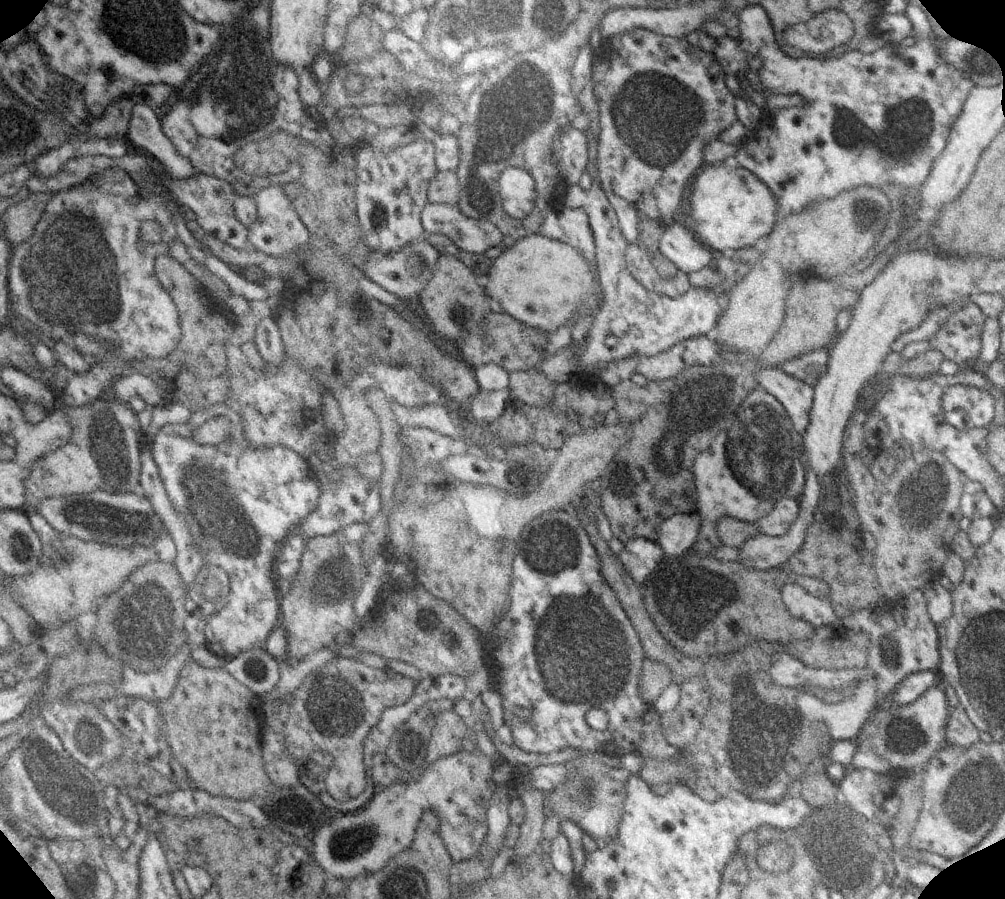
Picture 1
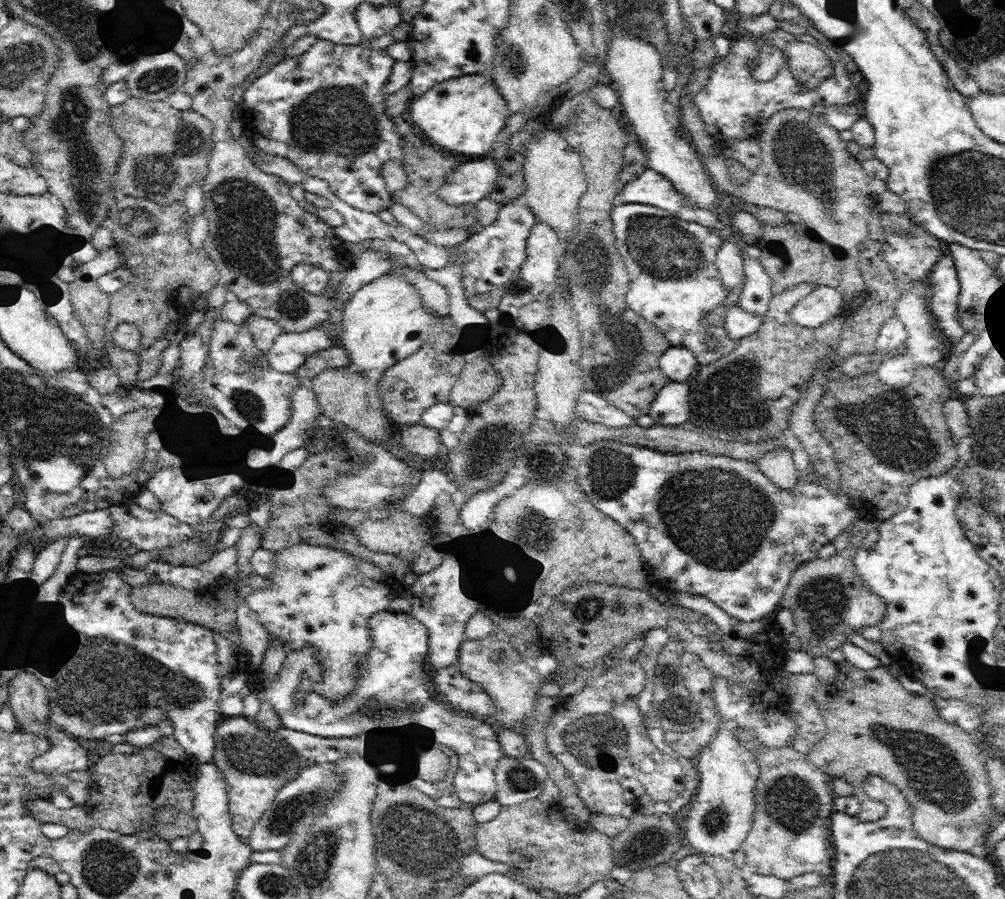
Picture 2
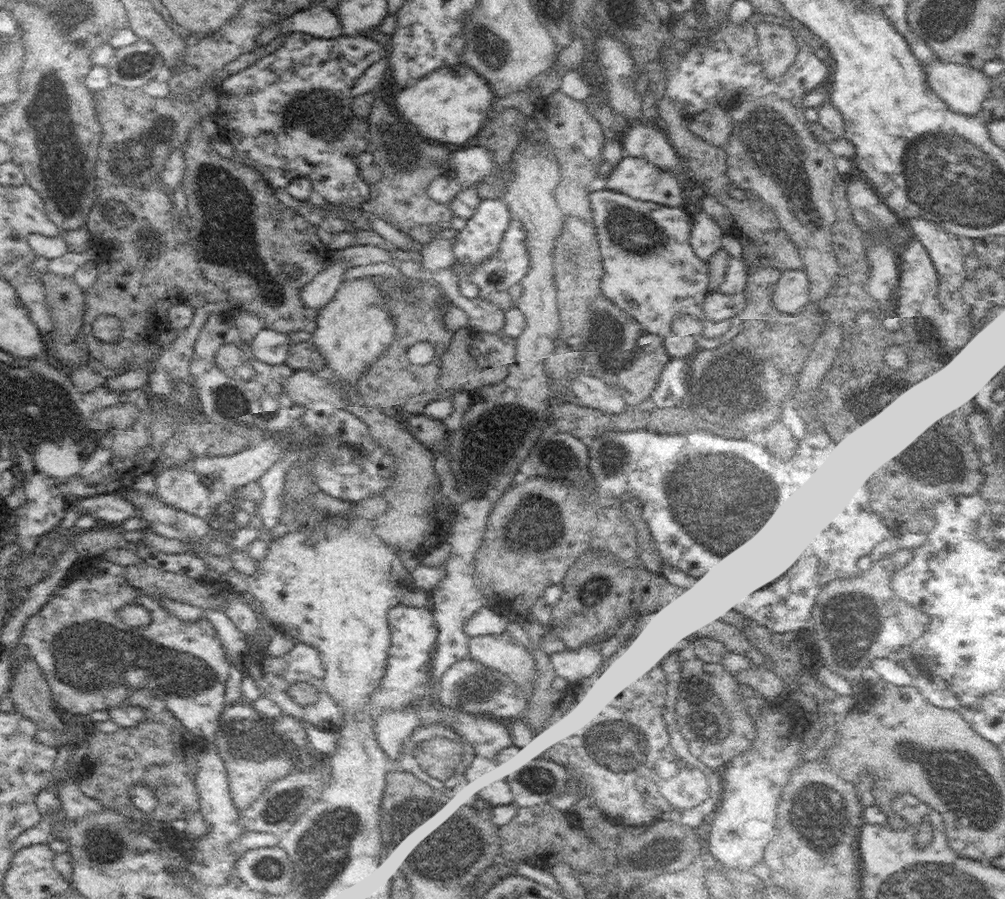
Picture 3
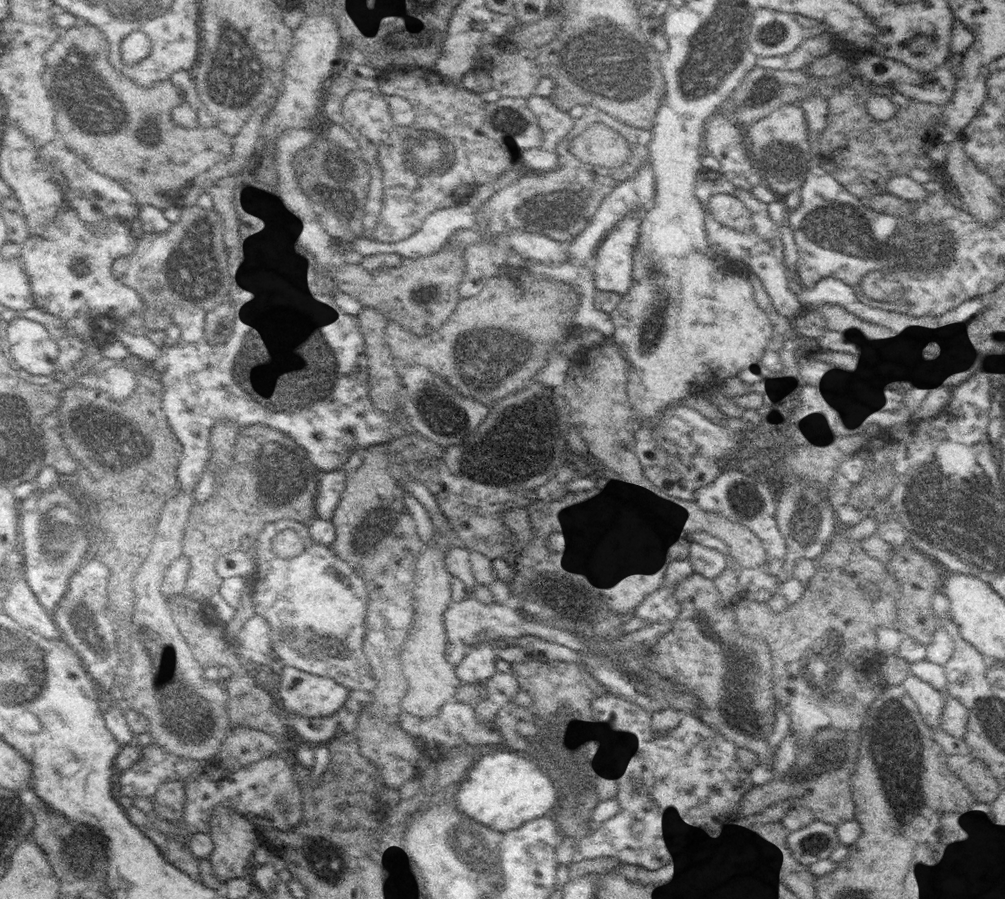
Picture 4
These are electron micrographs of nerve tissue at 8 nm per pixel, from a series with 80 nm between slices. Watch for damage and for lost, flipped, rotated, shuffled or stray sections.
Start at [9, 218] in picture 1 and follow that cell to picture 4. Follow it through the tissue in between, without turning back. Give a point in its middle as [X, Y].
[982, 199]

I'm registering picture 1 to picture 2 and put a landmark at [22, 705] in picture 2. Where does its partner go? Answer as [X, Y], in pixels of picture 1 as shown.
[3, 233]

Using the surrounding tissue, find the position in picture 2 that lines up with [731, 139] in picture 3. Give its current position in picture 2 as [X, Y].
[761, 156]

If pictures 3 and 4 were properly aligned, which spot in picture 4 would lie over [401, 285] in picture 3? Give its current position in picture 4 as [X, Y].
[571, 612]

